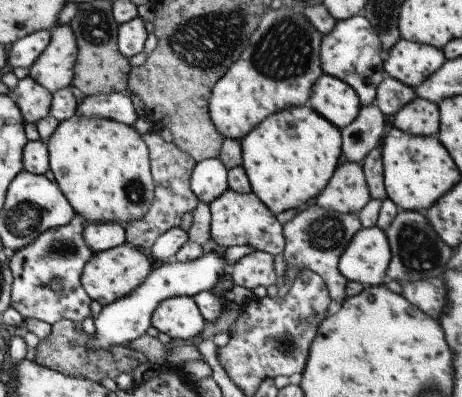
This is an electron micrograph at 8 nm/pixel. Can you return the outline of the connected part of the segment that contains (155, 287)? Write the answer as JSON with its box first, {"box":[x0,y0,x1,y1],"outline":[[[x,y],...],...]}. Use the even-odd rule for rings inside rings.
{"box":[87,252,229,348],"outline":[[[206,252],[194,260],[183,263],[173,260],[158,263],[157,267],[151,270],[150,275],[143,280],[143,283],[134,289],[134,292],[102,308],[101,313],[94,320],[96,329],[90,335],[87,347],[113,348],[116,345],[125,345],[125,342],[146,333],[151,314],[163,300],[173,296],[192,297],[196,293],[210,291],[212,285],[215,285],[223,274],[229,274],[229,265],[226,264],[224,257],[217,257],[214,252]]]}

